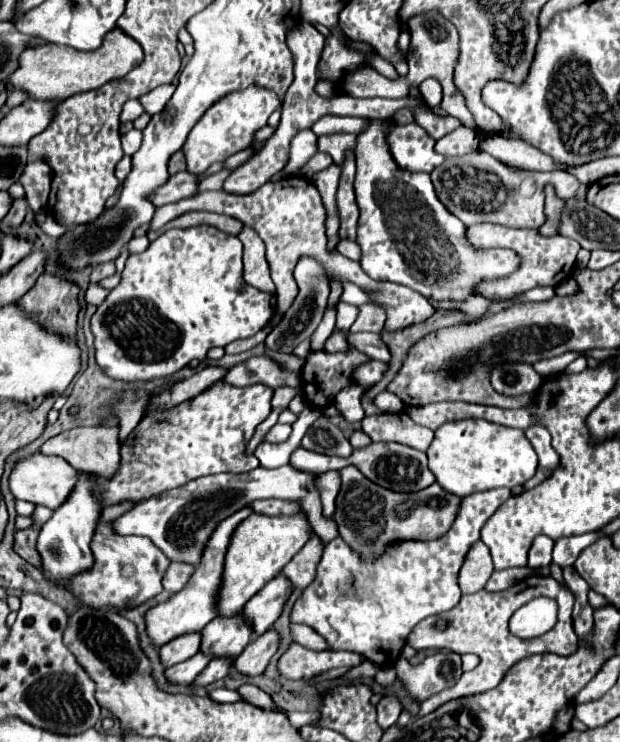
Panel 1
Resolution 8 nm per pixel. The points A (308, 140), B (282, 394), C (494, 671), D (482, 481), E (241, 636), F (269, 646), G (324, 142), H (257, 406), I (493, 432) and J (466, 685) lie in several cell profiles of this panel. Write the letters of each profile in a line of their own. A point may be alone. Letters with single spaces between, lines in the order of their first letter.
A
B
C J
D I
E
F
G
H

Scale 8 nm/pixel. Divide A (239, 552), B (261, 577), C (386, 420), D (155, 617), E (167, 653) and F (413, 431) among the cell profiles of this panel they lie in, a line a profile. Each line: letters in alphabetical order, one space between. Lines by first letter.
A B
C F
D
E

